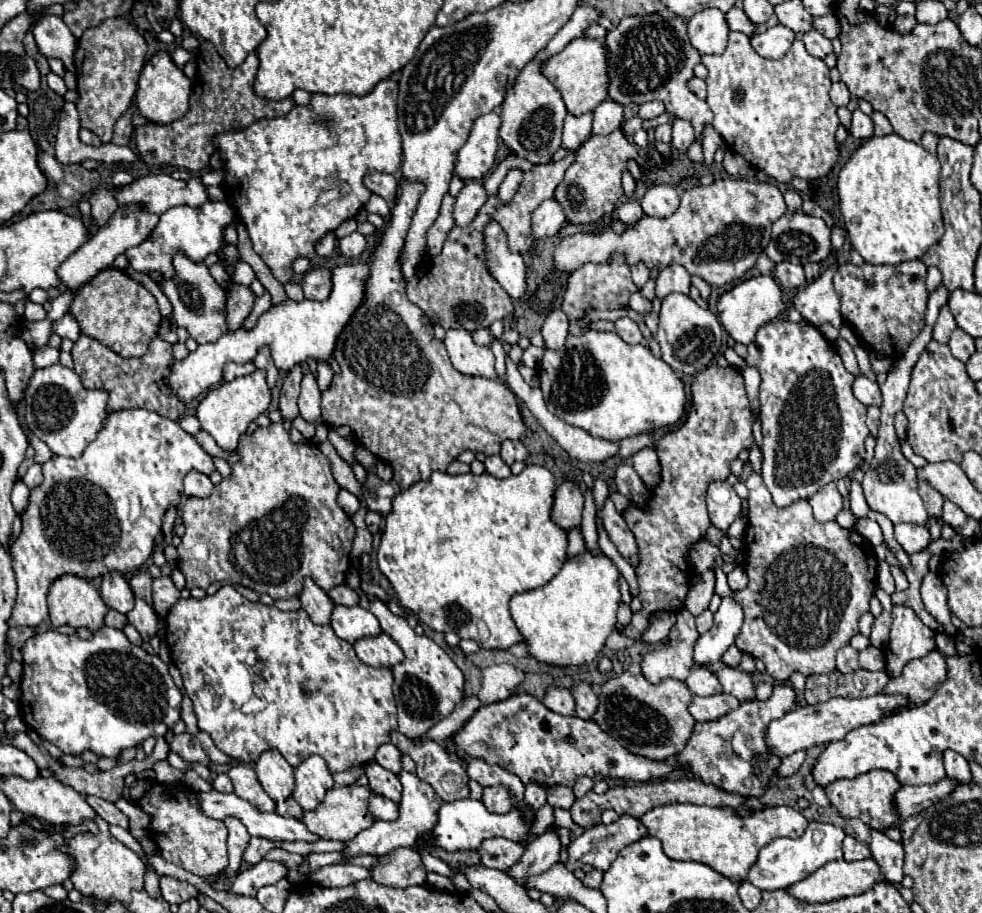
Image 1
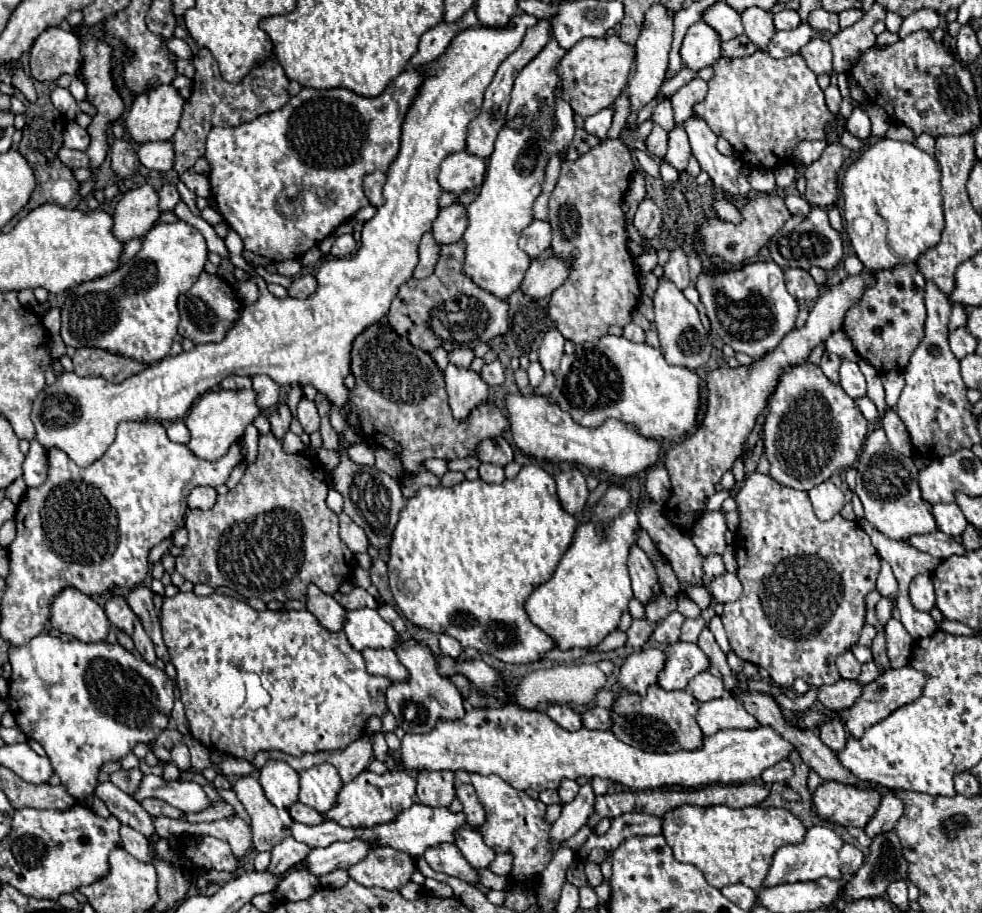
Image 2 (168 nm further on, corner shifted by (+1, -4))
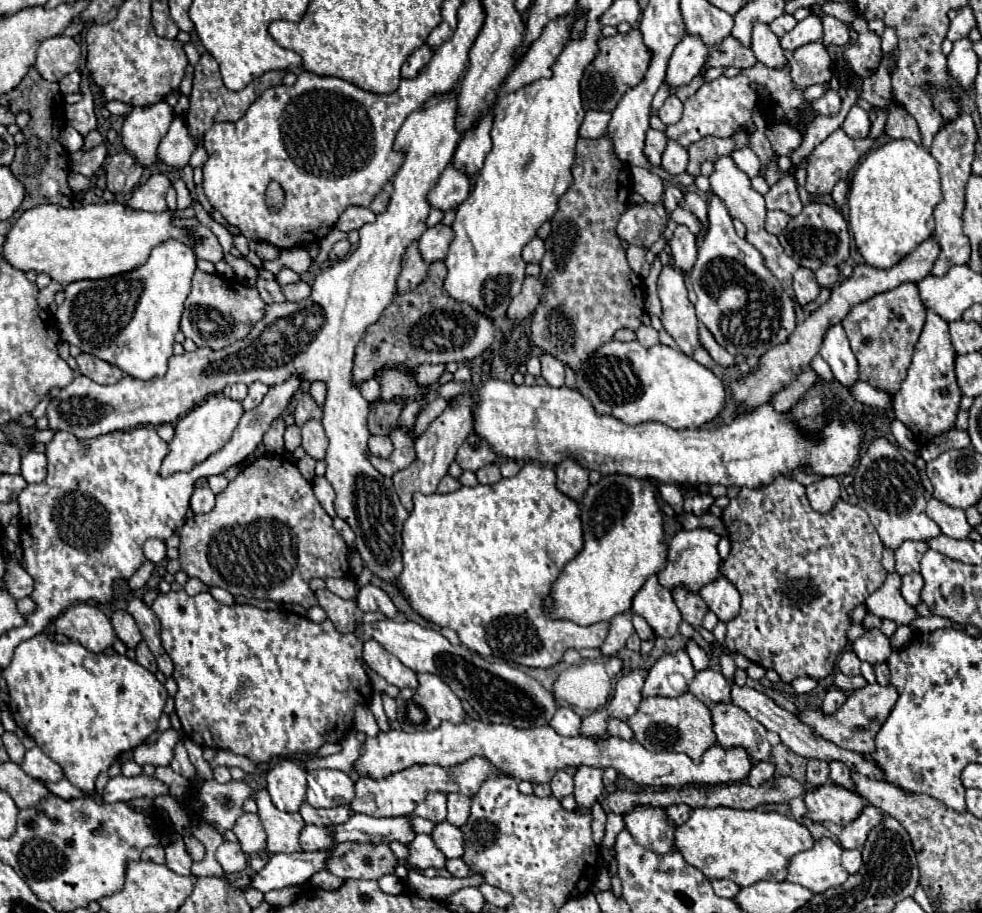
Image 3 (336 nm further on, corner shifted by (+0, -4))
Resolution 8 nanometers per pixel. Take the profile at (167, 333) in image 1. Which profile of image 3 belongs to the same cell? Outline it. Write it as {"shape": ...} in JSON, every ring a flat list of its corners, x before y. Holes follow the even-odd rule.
{"shape":[[167,240,165,244,155,246,155,250,151,250,151,256,149,256,147,264,141,266,141,268,137,268,137,270,133,270,133,272,111,276,111,278,103,278,103,280,79,280,79,282,67,284,65,286,65,302,61,306,57,306,57,312,55,312,61,340,65,340,69,344,75,344,83,352,93,354,99,360,105,360,105,362,117,366,127,376,133,376,133,378,161,378,167,372,167,360,173,356,173,336,179,332,179,320,181,320,181,314,183,314,183,302,189,296,189,292,191,292,191,278,193,278,195,268,197,266,195,266,195,252,193,252,193,248,185,246,179,240]]}

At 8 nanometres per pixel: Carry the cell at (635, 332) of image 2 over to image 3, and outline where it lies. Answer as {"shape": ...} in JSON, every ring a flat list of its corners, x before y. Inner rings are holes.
{"shape":[[639,326,639,330,635,334,637,334,637,342,647,348,659,344,659,332,653,326]]}

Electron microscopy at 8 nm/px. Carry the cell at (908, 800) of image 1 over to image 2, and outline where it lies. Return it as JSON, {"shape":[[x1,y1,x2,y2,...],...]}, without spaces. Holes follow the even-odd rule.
{"shape":[[886,790,886,794,882,796,882,802,880,802,880,808,876,810,876,814,872,816,872,820,866,824,866,834,868,836,878,836,878,834,884,834,884,832,890,832,898,818,902,816,902,798,898,798,898,794,894,794,892,790]]}

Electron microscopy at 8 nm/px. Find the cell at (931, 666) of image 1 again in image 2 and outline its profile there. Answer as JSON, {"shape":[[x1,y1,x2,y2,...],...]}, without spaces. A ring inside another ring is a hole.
{"shape":[[904,666,898,670,888,670,882,676,878,676,874,682,864,686,864,694,856,700,856,704,848,710,848,718,846,718,846,728,850,730,850,734,854,738,860,738,864,734,864,730,880,720,884,720,886,716,890,716,894,710,918,700,922,696,922,690,926,686,926,674,922,674,920,670,916,670,914,666]]}

